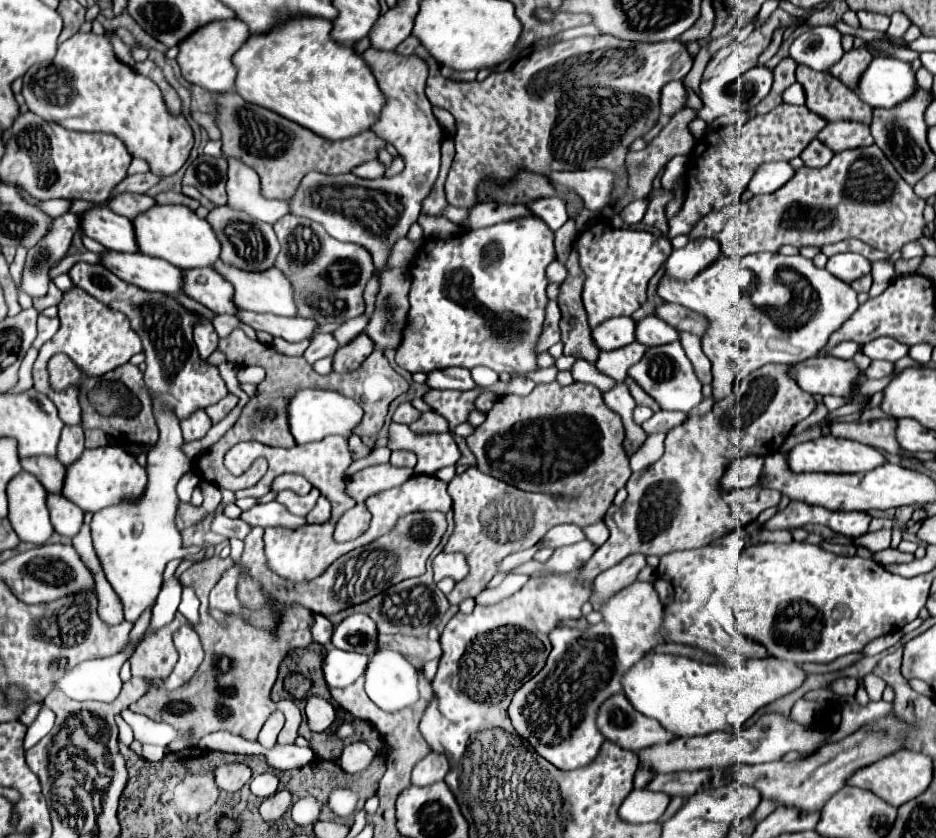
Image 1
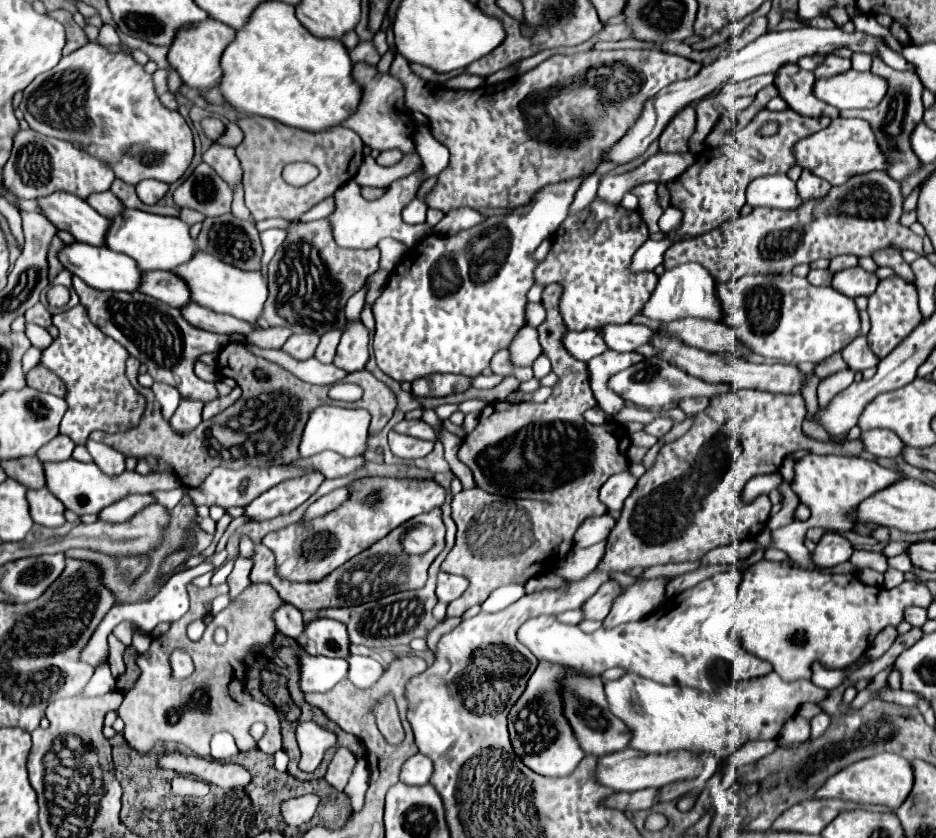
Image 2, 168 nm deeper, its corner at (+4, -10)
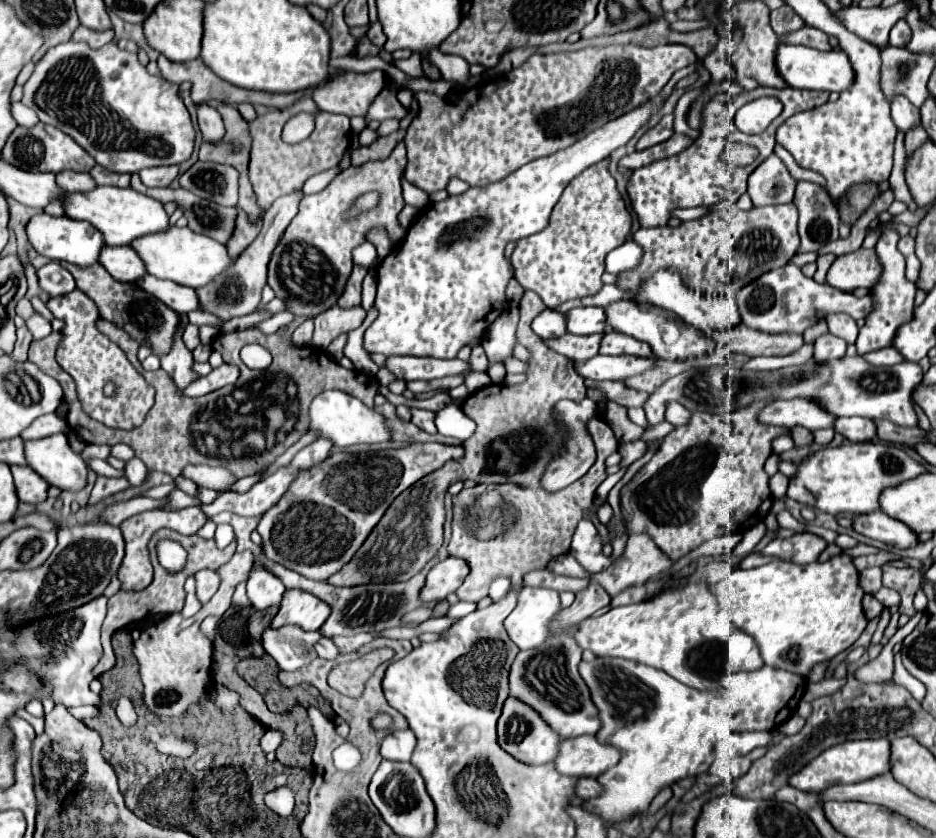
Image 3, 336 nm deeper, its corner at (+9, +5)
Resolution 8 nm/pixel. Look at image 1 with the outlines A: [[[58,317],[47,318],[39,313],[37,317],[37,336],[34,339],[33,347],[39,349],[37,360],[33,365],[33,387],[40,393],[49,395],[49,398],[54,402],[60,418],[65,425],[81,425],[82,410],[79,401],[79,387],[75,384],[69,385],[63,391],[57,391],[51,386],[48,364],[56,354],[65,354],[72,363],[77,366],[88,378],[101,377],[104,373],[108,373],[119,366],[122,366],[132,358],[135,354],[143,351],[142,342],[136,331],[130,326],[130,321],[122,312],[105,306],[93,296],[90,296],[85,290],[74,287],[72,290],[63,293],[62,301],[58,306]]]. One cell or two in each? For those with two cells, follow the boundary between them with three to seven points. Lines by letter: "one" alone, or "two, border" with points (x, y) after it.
A: two, border (58, 316), (59, 327), (51, 338), (38, 348)

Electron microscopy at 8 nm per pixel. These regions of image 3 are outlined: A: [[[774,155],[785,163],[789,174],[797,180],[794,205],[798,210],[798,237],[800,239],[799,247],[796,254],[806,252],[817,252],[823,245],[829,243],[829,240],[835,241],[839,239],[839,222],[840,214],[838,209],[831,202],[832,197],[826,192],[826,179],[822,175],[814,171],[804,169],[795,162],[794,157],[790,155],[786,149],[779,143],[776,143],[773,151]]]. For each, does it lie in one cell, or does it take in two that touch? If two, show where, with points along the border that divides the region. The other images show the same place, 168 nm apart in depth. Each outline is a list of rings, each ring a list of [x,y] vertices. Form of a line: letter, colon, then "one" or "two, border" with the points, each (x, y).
A: two, border (798, 182), (800, 180), (807, 180), (818, 184), (825, 190)

